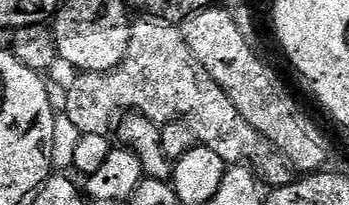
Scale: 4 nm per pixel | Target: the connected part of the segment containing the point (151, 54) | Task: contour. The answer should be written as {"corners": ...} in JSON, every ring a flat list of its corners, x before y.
{"corners":[[142,16,139,19,139,22,137,19,131,25,128,52,116,69,109,70,107,74,82,72,71,84,70,91,66,94,64,113,80,134,109,135,112,130,110,118,117,119,123,112,141,114,160,127,167,126,170,122,179,122,190,129,197,145,216,152,216,156,220,156,227,167,249,164,255,171,263,170,270,177,269,185,274,188,287,186,289,182,295,181,296,171,285,154,270,145,248,124,248,120,244,120,244,116,240,116,240,112,236,112,236,104,228,100,224,88,220,88,220,84,216,84,216,80,212,80,212,76,208,76,206,69,198,63,196,56,192,56,192,50,188,48,181,29,175,23,165,22,163,18]]}

